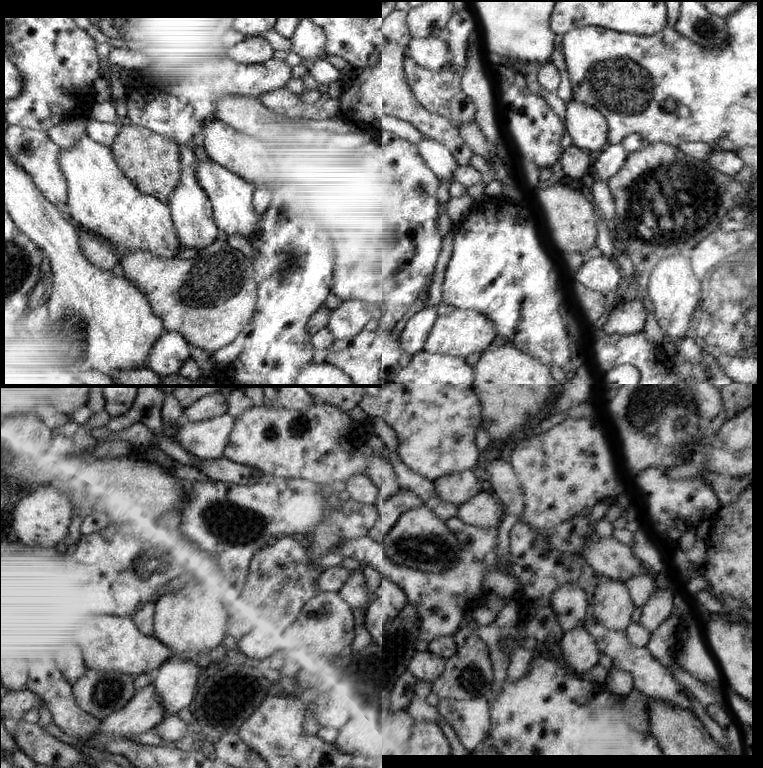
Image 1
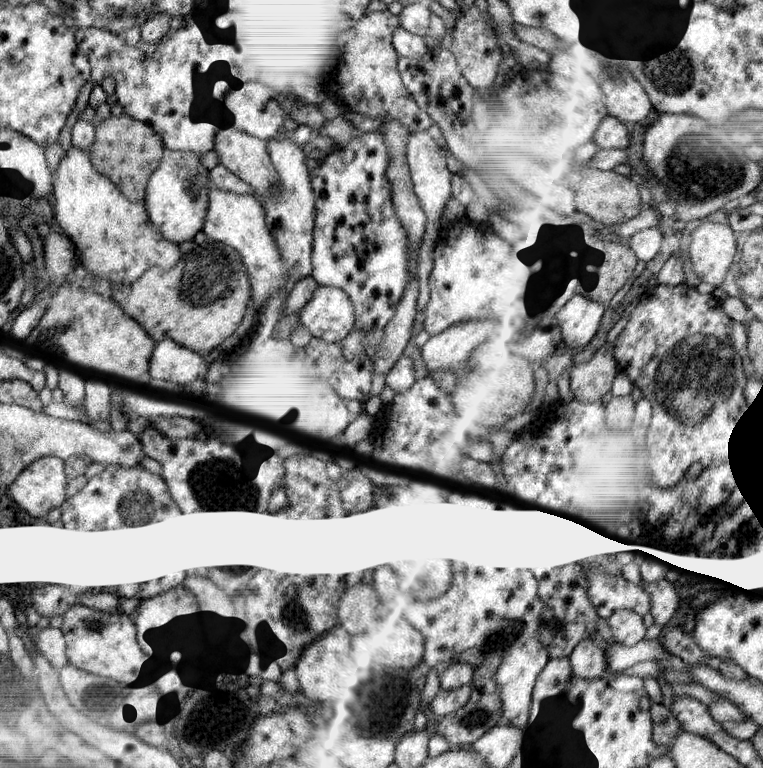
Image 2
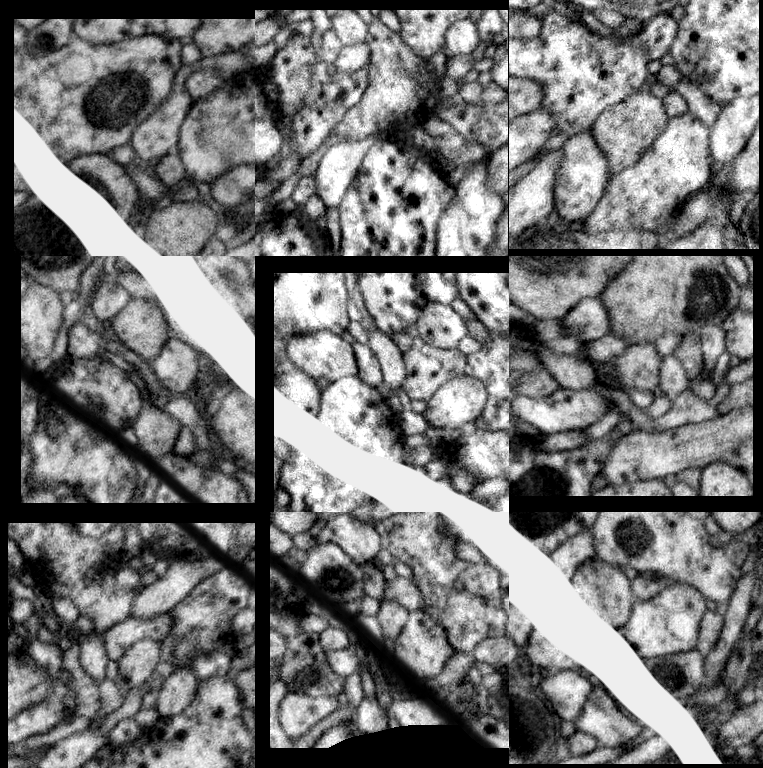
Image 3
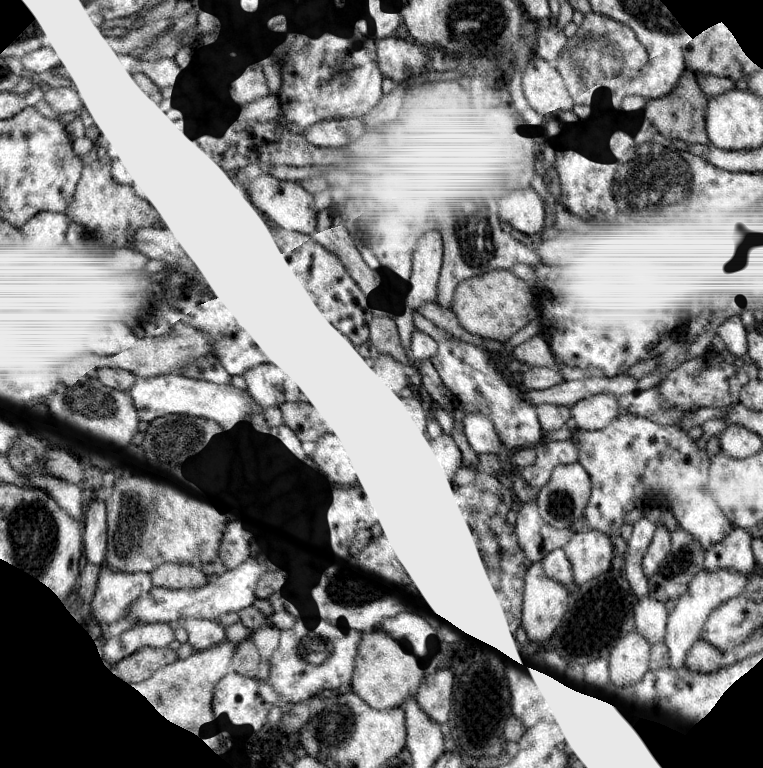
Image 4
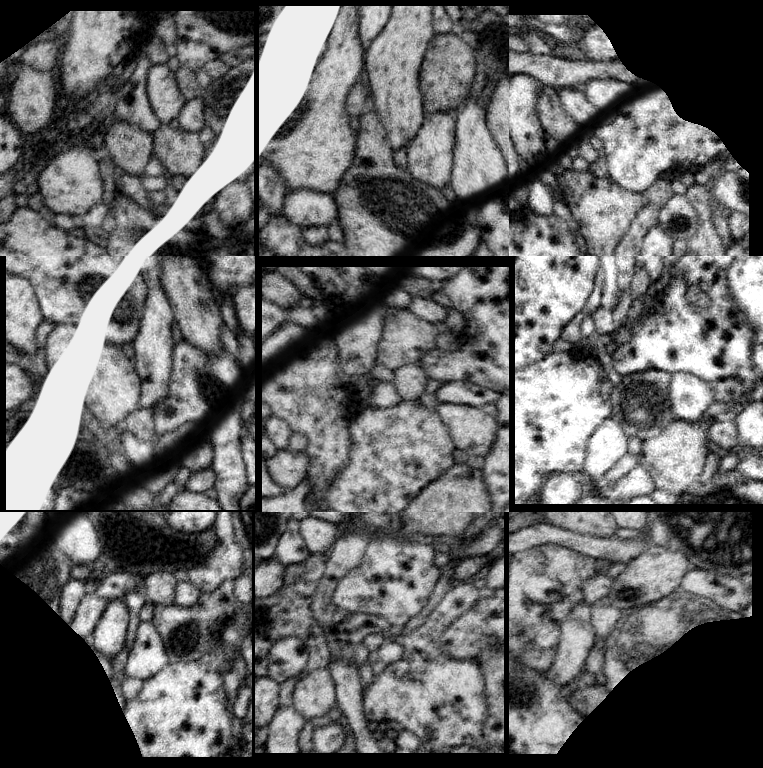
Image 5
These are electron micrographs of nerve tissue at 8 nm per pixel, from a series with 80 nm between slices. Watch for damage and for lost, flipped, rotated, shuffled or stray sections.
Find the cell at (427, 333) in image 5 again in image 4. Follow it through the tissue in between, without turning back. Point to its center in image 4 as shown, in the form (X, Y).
(309, 422)

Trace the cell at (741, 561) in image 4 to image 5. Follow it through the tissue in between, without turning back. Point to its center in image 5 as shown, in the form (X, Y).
(148, 655)

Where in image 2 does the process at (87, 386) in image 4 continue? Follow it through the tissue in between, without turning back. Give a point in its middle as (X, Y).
(179, 195)

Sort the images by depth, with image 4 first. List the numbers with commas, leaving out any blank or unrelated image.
4, 2, 3, 1, 5

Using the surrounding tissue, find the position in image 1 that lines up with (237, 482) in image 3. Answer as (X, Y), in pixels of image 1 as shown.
(522, 439)

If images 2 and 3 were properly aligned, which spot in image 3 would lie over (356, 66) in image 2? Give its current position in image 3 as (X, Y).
(407, 82)

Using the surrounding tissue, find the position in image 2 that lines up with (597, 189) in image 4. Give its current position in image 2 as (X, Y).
(651, 346)

